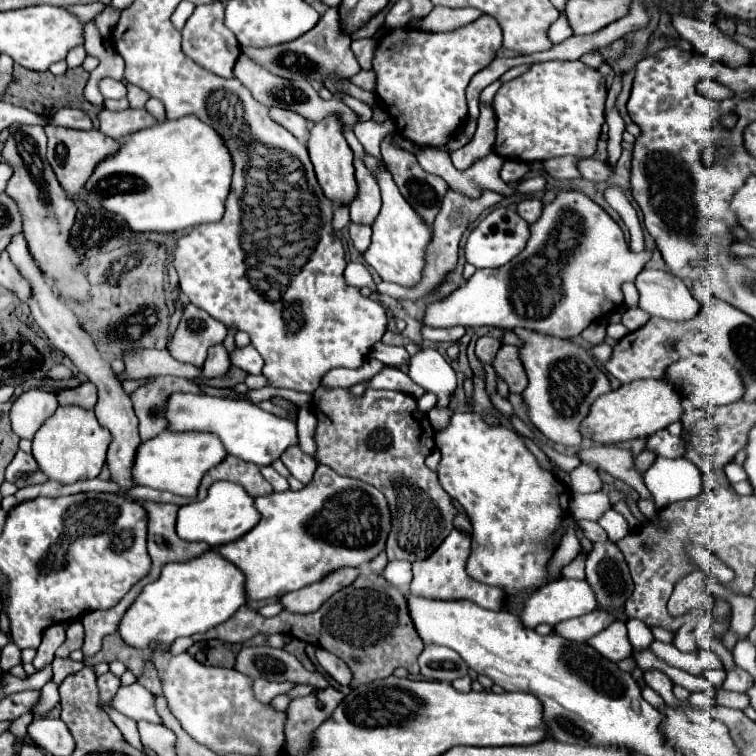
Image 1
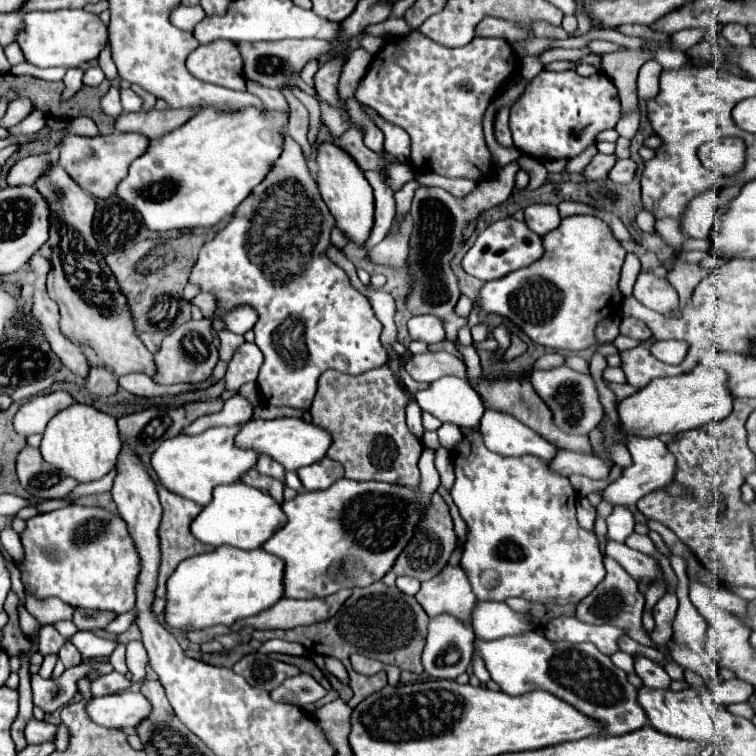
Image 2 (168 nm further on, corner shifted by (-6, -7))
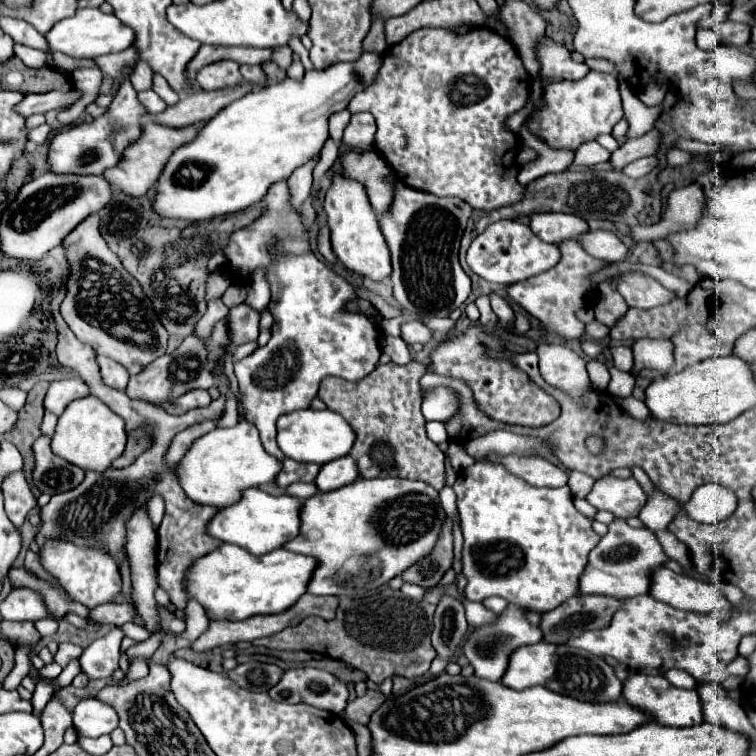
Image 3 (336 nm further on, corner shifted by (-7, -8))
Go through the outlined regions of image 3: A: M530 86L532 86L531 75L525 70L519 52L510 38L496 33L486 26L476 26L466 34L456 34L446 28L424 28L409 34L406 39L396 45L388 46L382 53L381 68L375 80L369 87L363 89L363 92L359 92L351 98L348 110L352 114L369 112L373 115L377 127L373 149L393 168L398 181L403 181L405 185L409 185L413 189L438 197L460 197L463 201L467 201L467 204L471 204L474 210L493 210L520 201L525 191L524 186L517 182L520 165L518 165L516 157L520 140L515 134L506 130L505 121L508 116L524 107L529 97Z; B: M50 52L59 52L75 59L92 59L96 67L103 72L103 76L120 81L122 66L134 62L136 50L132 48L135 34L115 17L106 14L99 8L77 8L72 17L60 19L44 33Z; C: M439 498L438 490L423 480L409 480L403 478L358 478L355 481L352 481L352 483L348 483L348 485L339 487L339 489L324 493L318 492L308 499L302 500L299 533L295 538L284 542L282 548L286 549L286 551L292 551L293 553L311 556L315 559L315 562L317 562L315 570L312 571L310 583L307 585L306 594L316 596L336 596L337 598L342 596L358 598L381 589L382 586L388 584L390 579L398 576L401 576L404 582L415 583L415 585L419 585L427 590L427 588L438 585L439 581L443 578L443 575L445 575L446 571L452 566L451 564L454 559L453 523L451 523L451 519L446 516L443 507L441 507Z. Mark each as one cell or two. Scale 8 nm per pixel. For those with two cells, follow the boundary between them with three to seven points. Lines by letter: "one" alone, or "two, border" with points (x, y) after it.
A: one
B: two, border (131, 48), (127, 47), (122, 51), (91, 58)
C: two, border (445, 515), (433, 547), (425, 556), (406, 568), (400, 575)

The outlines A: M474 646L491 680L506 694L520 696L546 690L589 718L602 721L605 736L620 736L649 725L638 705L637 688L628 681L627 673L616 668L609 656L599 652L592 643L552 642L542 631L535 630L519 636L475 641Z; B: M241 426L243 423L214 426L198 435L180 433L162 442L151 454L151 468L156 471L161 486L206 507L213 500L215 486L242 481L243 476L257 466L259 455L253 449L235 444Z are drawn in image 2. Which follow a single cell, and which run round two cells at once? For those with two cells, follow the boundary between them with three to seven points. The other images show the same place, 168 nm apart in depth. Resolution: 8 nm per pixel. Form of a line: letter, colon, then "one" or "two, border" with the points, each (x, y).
A: one
B: one

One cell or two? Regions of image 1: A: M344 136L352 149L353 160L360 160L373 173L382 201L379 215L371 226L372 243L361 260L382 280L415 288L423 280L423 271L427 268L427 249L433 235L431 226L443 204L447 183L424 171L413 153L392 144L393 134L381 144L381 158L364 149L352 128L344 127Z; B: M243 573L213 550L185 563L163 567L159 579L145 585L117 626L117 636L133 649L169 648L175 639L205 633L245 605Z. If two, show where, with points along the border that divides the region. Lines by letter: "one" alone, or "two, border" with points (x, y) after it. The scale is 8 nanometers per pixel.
A: two, border (381, 158), (403, 198), (430, 226)
B: one

